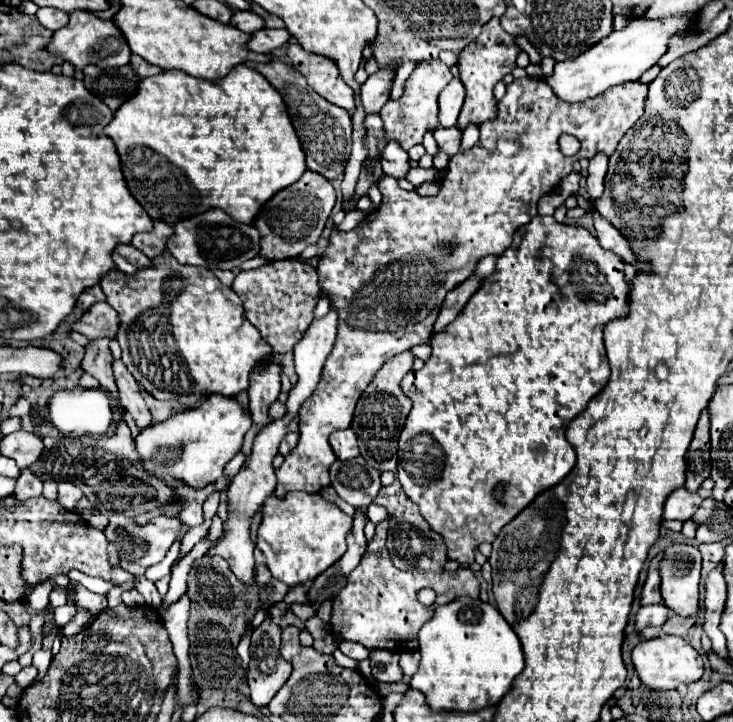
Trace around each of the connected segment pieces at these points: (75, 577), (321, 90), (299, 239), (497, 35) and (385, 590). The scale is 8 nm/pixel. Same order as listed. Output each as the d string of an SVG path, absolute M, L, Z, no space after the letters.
M71 570L71 572L68 574L68 577L70 580L82 584L92 592L106 595L109 591L109 582L98 577L87 576L78 570Z
M297 42L287 46L287 54L293 62L293 68L307 78L309 86L319 96L345 108L347 112L353 112L353 106L355 106L353 90L349 90L349 86L345 86L345 82L337 70L337 64L331 58L307 52Z
M307 170L299 182L275 194L275 198L261 210L255 228L261 230L261 256L269 260L285 260L299 256L309 244L317 244L325 222L335 204L335 188L321 174Z
M491 18L491 22L487 22L485 30L481 30L479 38L475 38L475 42L471 42L461 54L459 54L459 78L465 82L465 104L461 108L461 116L457 118L457 128L463 132L469 124L481 126L487 120L497 118L497 100L493 96L493 86L505 76L511 74L513 68L517 66L517 54L521 52L521 48L517 46L515 38L511 34L507 34L497 18Z
M381 522L375 530L375 538L369 542L361 564L349 574L347 584L333 600L331 632L337 640L351 640L363 644L367 650L417 650L417 632L425 618L421 616L421 604L417 592L421 588L433 588L437 594L435 606L451 600L471 596L479 598L479 580L471 570L455 572L403 572L393 566L385 548L389 522Z

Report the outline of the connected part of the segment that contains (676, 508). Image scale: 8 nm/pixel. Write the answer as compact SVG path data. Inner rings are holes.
M677 488L673 494L669 494L667 502L665 502L665 520L689 520L697 508L701 506L701 496L699 492L689 492L687 488Z

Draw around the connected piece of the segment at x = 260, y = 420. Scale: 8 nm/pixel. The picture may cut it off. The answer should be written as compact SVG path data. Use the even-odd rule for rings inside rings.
M271 360L267 368L253 372L247 392L251 418L257 424L257 432L261 432L263 426L271 422L269 406L279 398L281 392L281 366L275 360Z

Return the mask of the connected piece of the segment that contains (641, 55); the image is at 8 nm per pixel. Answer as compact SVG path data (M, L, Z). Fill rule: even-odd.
M695 14L667 16L657 20L633 18L623 30L609 34L609 38L603 38L597 46L579 54L579 58L571 58L555 64L555 74L551 78L545 78L545 82L555 90L559 98L567 98L567 102L581 102L605 92L615 84L637 80L641 78L643 72L647 72L651 66L659 62L659 58L667 52L669 40L673 36L687 38L689 34L695 32L693 20L695 20Z

